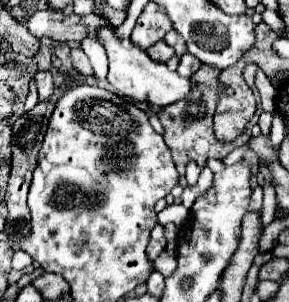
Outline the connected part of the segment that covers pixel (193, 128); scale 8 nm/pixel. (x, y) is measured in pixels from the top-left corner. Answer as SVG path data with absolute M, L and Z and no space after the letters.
M202 65L192 77L190 81L194 83L194 87L190 87L190 95L186 99L180 99L178 103L172 103L170 107L162 107L158 111L158 119L164 127L164 141L168 145L168 149L172 151L172 159L176 163L176 169L180 175L184 175L184 167L188 161L196 161L200 167L206 167L208 159L224 159L232 149L244 145L250 137L252 137L252 125L256 125L260 113L262 113L262 107L258 103L258 109L256 109L256 115L252 117L252 121L248 123L248 127L242 131L242 135L232 141L232 145L222 145L220 141L214 139L214 131L212 131L212 117L214 117L214 111L216 111L216 99L218 99L218 75L220 71L216 67L210 67L210 65Z

